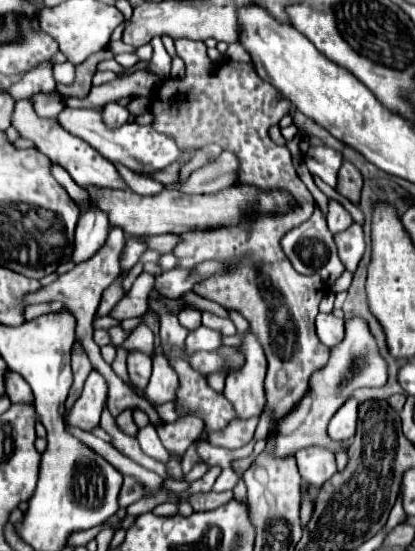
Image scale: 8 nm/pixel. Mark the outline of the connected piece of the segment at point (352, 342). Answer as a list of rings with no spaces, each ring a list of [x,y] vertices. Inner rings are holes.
[[[363,319],[345,321],[345,339],[337,349],[331,351],[329,363],[311,377],[311,389],[301,399],[297,409],[277,423],[277,455],[293,455],[295,451],[311,445],[321,445],[333,453],[343,451],[343,447],[329,439],[327,423],[337,413],[337,409],[353,395],[359,387],[383,387],[387,383],[387,363],[377,353],[377,343],[369,333]]]

